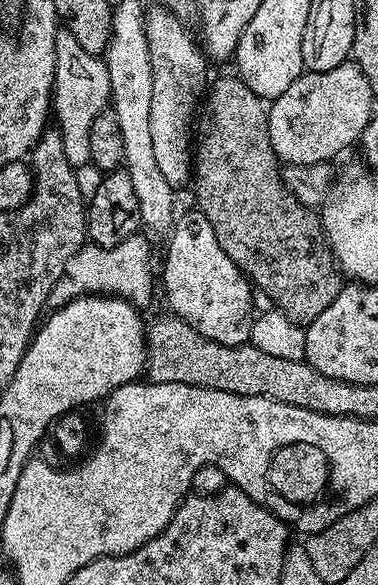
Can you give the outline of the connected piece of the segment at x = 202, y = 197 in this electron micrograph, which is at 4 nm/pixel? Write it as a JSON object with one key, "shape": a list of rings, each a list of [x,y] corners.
{"shape":[[[238,77],[219,79],[214,83],[215,80],[210,84],[202,100],[201,110],[193,127],[193,188],[195,187],[195,199],[199,202],[196,203],[197,209],[207,218],[209,225],[213,225],[213,233],[217,233],[217,245],[221,245],[225,253],[229,253],[229,257],[239,266],[239,270],[257,288],[258,294],[260,291],[271,302],[269,304],[274,310],[279,311],[299,328],[305,329],[310,323],[317,321],[317,317],[321,317],[321,313],[325,313],[329,305],[333,305],[333,297],[337,297],[341,286],[341,272],[334,257],[331,256],[331,246],[327,244],[327,239],[323,235],[320,216],[310,206],[303,204],[283,183],[278,171],[279,162],[268,137],[267,107],[264,100],[257,97],[253,89],[249,89],[249,85],[245,85]]]}

